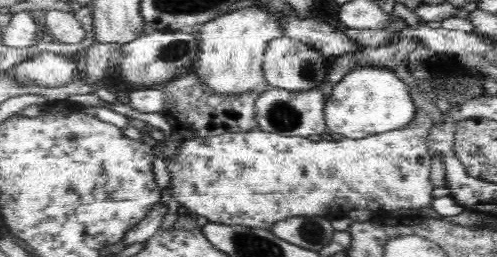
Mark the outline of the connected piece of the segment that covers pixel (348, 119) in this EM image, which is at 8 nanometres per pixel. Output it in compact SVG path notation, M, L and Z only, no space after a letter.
M364 66L354 68L334 85L323 112L329 133L362 139L408 127L414 121L416 109L410 88L394 72L387 68Z

